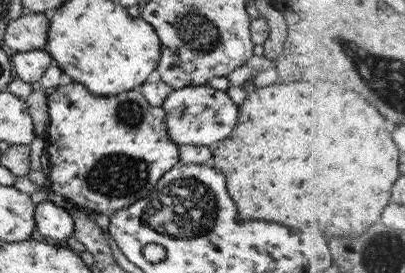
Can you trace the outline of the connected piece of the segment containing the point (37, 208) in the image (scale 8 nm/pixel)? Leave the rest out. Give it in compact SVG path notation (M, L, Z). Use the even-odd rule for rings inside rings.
M49 200L34 205L33 219L35 230L48 242L64 244L73 235L70 213Z

